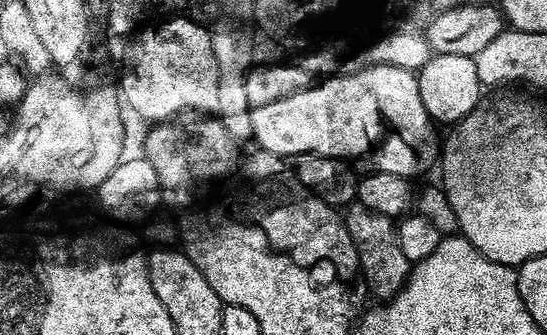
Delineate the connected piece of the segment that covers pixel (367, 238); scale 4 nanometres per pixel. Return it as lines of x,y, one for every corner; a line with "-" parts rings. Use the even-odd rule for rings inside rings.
353,202
345,208
344,222
352,241
356,245
358,263
362,267
361,278
371,296
379,295
379,300
389,301
402,290
409,279
412,265
400,249
398,228
395,220
368,209
363,203

